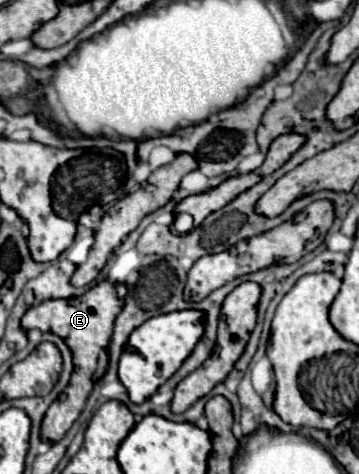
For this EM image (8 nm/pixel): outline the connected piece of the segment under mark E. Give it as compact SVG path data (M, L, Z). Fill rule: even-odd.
M100 282L92 286L88 292L84 292L80 298L70 298L70 300L44 300L36 306L32 306L20 326L22 330L42 330L42 332L52 332L60 336L66 346L72 352L72 362L74 362L74 372L70 378L70 384L64 388L64 392L54 400L54 404L48 408L42 426L40 426L40 436L44 442L58 442L62 436L68 432L68 428L74 424L78 414L84 408L84 402L88 394L92 392L94 380L96 380L96 368L98 368L98 356L100 350L104 350L110 344L110 332L116 314L122 310L122 300L126 294L124 284L110 284L110 282Z

